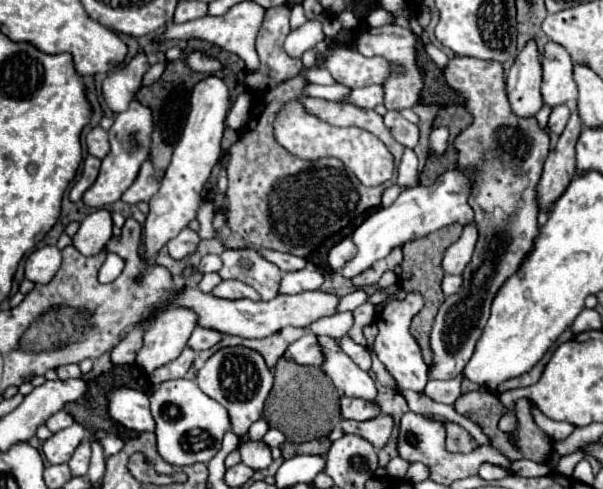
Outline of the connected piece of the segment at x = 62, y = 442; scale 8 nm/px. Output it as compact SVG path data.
M71 424L71 428L59 430L55 432L49 440L45 440L43 444L43 456L51 462L51 464L63 464L69 462L69 458L73 456L75 448L83 442L87 430L81 424Z

